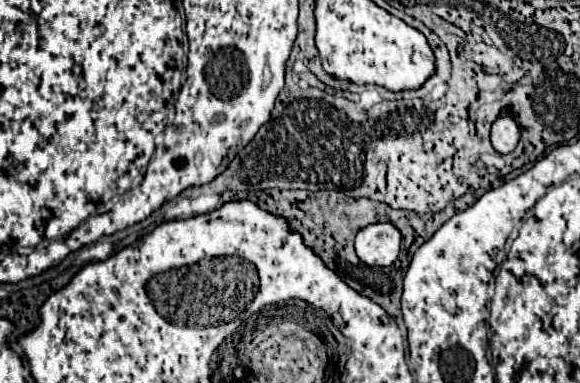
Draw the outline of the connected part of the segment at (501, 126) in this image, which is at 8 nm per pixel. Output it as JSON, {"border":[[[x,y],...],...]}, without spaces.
{"border":[[[509,110],[501,112],[501,116],[493,122],[491,128],[491,142],[499,154],[511,154],[519,142],[519,126]]]}

